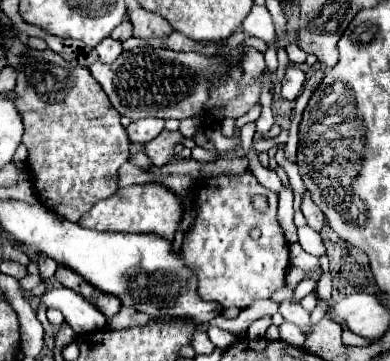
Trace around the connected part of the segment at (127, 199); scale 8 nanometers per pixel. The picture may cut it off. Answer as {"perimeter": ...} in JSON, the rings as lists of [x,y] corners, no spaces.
{"perimeter":[[[144,184],[144,186],[126,186],[118,188],[106,200],[96,202],[90,212],[80,218],[82,228],[98,230],[98,232],[134,232],[134,234],[156,234],[166,240],[172,240],[176,222],[180,220],[180,200],[160,184]]]}

